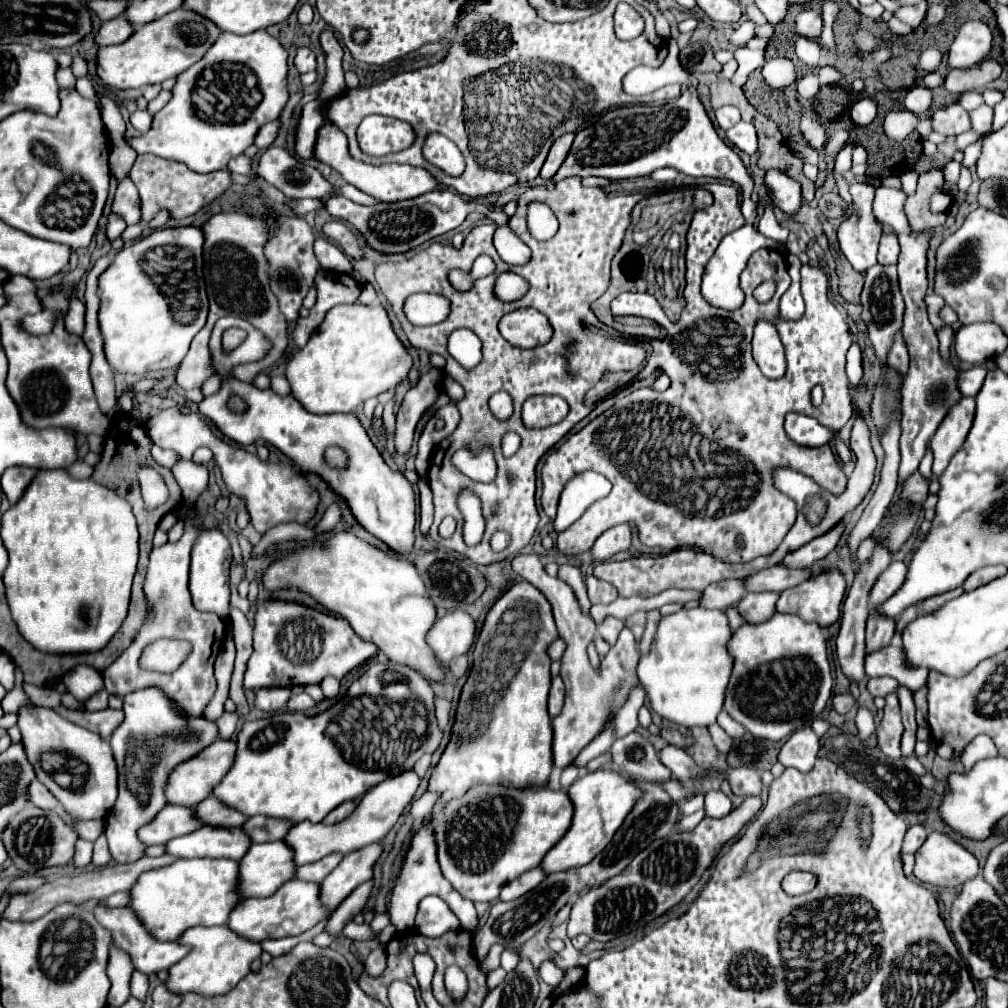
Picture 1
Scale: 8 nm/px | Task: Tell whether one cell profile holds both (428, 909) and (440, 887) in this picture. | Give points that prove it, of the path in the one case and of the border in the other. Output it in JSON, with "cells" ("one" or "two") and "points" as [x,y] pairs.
{"cells":"two","points":[[413,925],[419,903],[429,895],[436,895],[445,901],[449,909],[457,916],[457,919],[460,921],[460,928]]}

